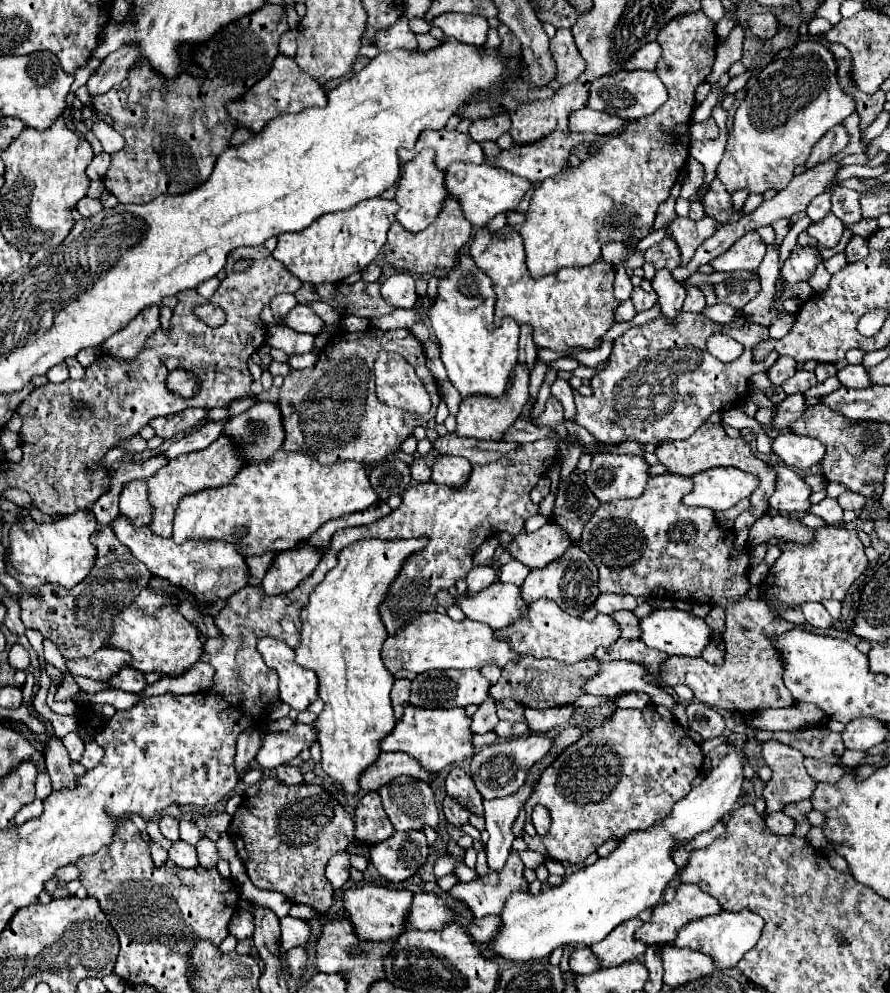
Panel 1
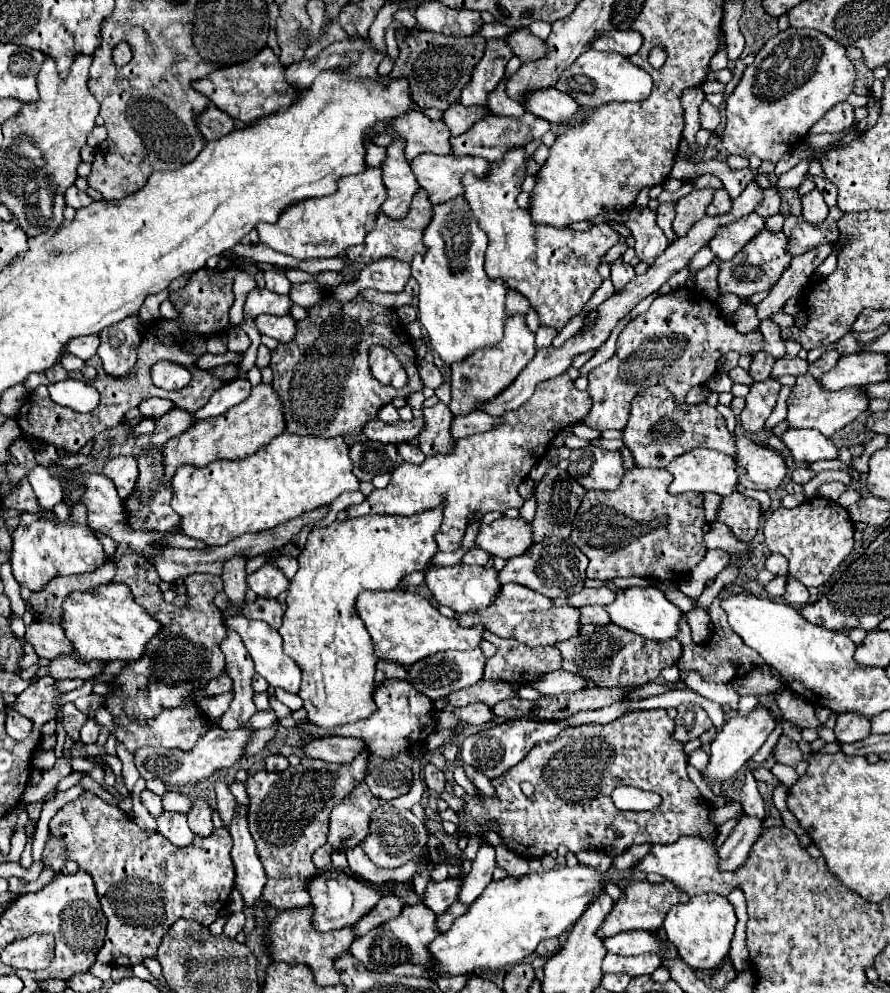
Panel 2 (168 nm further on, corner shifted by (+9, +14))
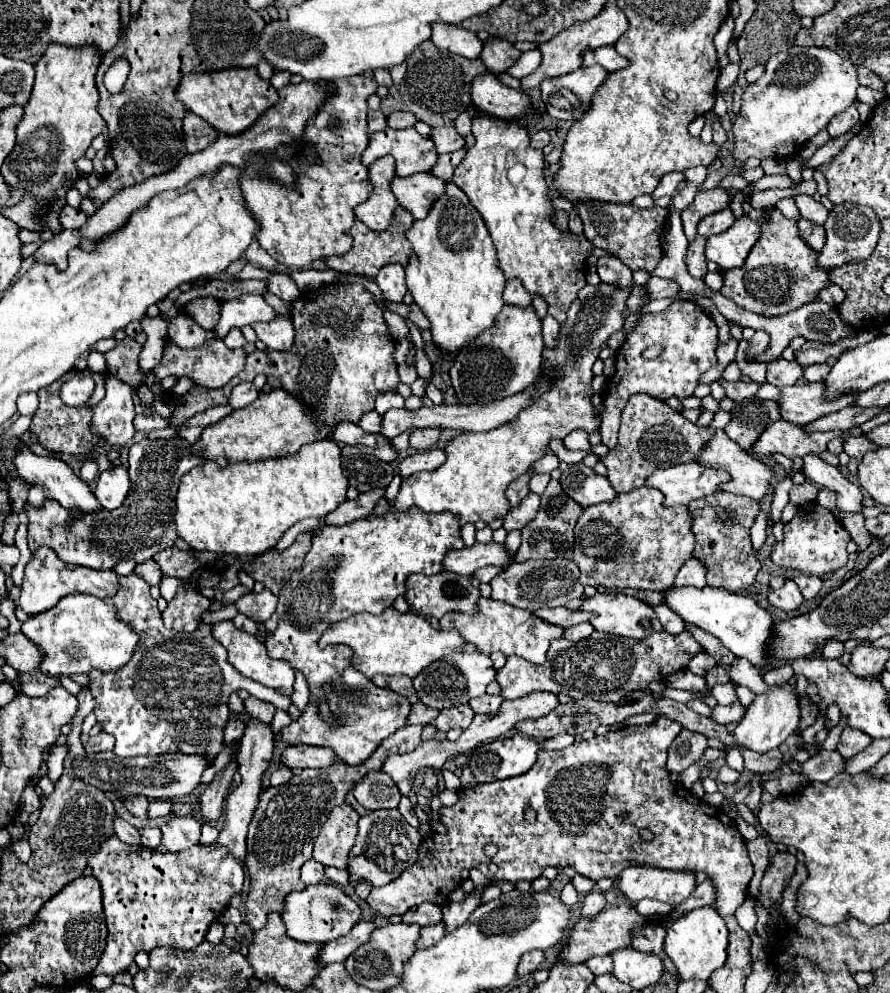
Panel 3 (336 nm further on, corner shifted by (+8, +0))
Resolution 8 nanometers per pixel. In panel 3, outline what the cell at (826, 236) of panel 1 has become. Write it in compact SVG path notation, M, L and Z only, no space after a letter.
M799 194L799 196L795 196L795 202L797 202L797 208L803 218L807 218L815 224L823 224L827 220L827 208L821 202L817 202L813 196Z

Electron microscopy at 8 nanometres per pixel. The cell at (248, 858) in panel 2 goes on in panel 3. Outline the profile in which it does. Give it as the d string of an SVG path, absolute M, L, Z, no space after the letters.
M249 718L247 726L245 726L245 734L243 738L239 740L239 756L237 756L237 762L239 762L239 774L241 774L241 784L227 796L227 804L225 804L225 814L227 814L227 820L225 820L225 826L223 830L219 832L219 838L213 842L215 846L227 846L229 852L245 862L245 838L247 838L247 826L251 822L251 816L257 808L257 802L259 802L259 792L261 792L261 776L265 774L267 766L269 766L269 760L271 760L271 754L273 754L273 742L275 742L275 736L273 736L273 730L271 730L271 724L265 724L257 718Z

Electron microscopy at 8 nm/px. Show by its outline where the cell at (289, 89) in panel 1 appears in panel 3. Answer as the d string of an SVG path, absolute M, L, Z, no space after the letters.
M227 68L217 72L195 72L183 76L175 90L177 100L181 100L189 112L203 118L217 132L235 136L247 130L265 110L269 110L277 102L277 92L269 84L257 76L255 68Z

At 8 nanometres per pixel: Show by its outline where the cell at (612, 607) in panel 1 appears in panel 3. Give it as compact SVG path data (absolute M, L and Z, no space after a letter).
M541 608L533 612L535 618L547 622L547 624L555 624L555 626L575 626L581 622L587 622L591 618L591 614L583 612L583 610L567 610L567 608Z

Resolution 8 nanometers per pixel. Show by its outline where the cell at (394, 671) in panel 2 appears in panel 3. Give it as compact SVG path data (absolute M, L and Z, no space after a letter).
M375 676L373 682L381 688L389 688L401 696L413 696L415 694L413 682L407 676Z

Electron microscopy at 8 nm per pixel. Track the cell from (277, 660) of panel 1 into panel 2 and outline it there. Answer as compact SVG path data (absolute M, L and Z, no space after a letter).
M234 616L226 620L226 626L236 630L250 654L250 658L254 660L256 672L266 678L266 682L272 688L284 688L288 692L298 692L300 688L300 668L298 664L294 664L294 660L290 660L290 656L286 656L282 652L282 636L278 636L278 630L274 630L270 624L262 622L262 620L248 620L244 616Z

